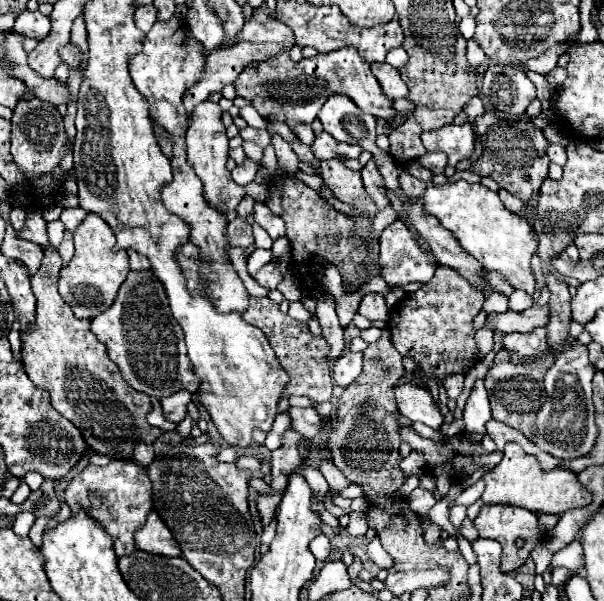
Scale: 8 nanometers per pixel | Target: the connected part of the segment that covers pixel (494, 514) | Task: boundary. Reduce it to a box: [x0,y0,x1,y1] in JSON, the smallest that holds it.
[474,504,542,572]

